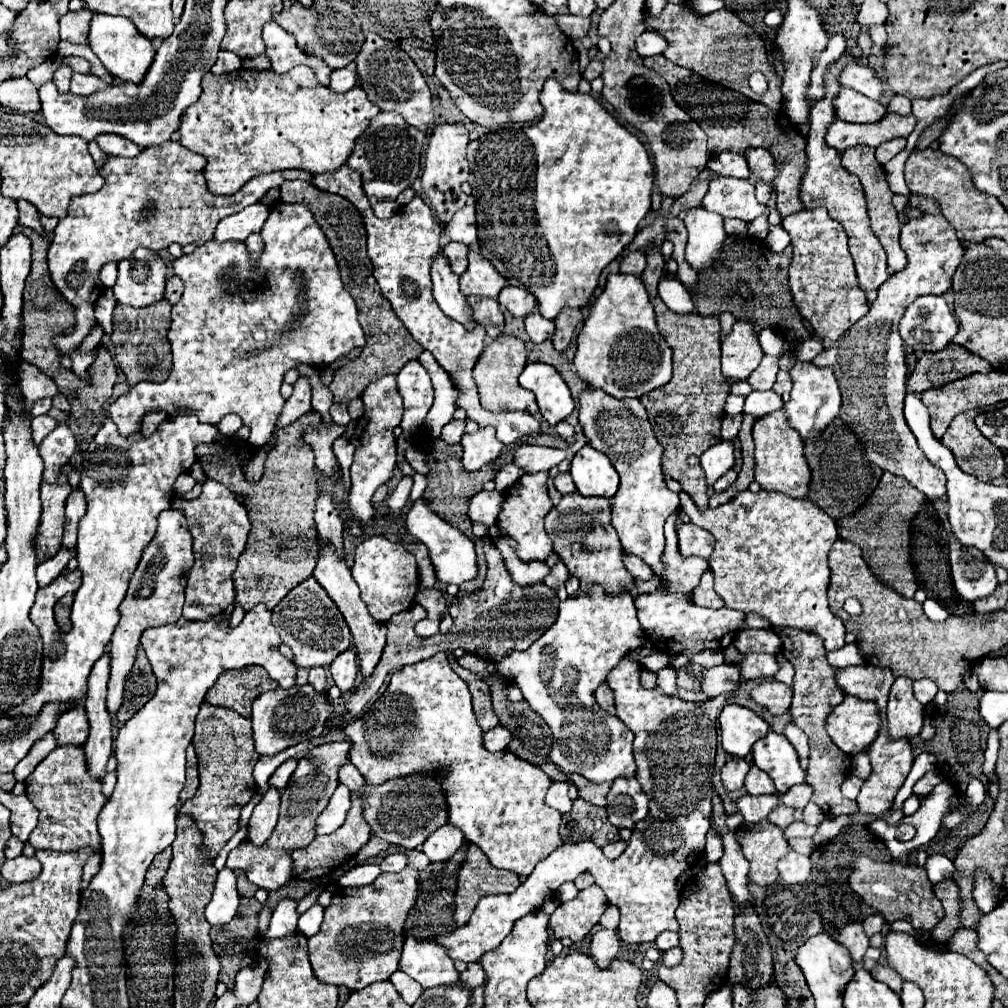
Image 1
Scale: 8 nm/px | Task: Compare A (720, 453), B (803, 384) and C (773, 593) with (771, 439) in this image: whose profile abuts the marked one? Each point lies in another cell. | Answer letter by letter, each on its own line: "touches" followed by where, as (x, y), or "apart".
A: apart
B: touches (792, 426)
C: touches (784, 494)

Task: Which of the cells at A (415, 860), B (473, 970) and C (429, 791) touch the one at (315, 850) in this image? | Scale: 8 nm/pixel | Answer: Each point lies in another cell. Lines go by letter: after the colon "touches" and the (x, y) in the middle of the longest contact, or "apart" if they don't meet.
A: apart
B: apart
C: touches (362, 812)

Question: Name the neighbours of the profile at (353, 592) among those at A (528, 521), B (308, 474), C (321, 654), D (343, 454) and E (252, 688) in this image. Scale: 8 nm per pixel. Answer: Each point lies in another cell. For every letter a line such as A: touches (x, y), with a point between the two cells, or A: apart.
A: apart
B: touches (316, 559)
C: touches (337, 607)
D: apart
E: apart

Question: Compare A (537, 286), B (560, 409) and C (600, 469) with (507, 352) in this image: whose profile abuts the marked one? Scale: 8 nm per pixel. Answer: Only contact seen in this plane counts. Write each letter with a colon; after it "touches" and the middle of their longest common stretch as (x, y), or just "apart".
A: apart
B: touches (523, 386)
C: apart

